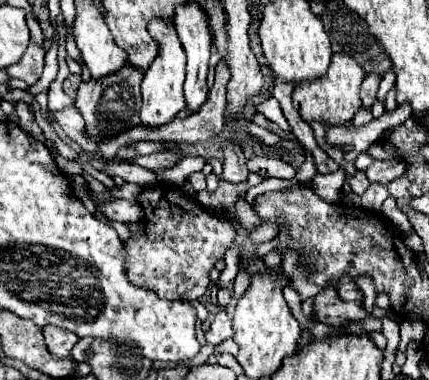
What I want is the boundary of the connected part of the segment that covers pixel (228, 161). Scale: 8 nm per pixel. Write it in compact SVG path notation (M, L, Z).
M226 141L222 145L224 149L224 171L222 177L230 183L242 183L248 177L248 167L246 167L246 157L240 149L238 143Z

